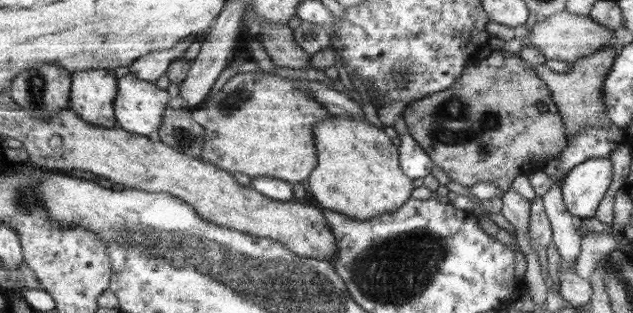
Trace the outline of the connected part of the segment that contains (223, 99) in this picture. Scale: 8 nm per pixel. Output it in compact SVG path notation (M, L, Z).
M244 72L233 76L218 92L206 99L196 110L192 119L205 128L204 145L200 159L214 163L230 173L242 172L252 179L272 177L290 184L308 180L317 168L317 148L314 146L313 131L318 123L331 118L329 110L308 94L296 88L292 80L268 72Z

